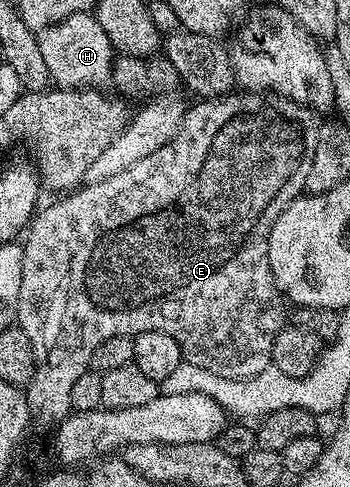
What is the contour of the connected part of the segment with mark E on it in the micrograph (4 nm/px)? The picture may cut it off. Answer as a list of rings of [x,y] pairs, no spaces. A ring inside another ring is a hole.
[[[238,89],[228,95],[219,95],[217,99],[202,99],[195,107],[194,104],[187,106],[180,129],[174,134],[172,141],[168,141],[168,145],[160,145],[156,153],[148,153],[144,161],[128,165],[124,173],[116,173],[116,177],[108,177],[108,181],[86,183],[73,193],[63,194],[59,203],[50,203],[46,208],[43,206],[35,214],[24,235],[26,243],[22,247],[16,320],[17,326],[28,333],[28,341],[32,341],[34,372],[24,388],[24,394],[35,424],[57,425],[71,414],[72,384],[89,368],[96,345],[100,345],[100,341],[108,341],[108,337],[133,337],[145,331],[168,333],[168,337],[175,339],[176,345],[180,345],[180,353],[185,362],[197,365],[200,369],[208,369],[208,373],[216,373],[216,377],[247,379],[256,377],[256,373],[264,373],[264,369],[271,366],[272,345],[276,341],[276,333],[287,326],[288,307],[272,277],[268,241],[272,225],[280,217],[282,210],[303,194],[308,169],[312,169],[312,153],[316,153],[319,126],[319,116],[312,108],[268,91]]]

